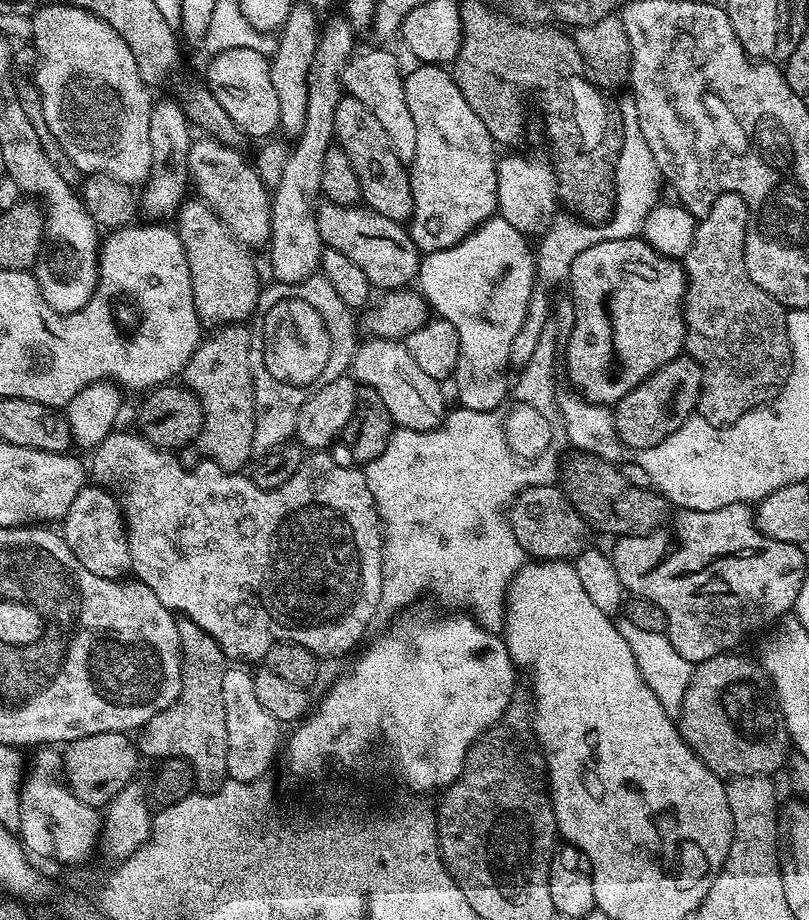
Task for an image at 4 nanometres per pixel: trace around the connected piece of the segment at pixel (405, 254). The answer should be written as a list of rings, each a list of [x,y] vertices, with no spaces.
[[[324,202],[317,207],[316,221],[318,222],[318,234],[321,245],[338,250],[350,258],[350,262],[358,265],[358,270],[366,274],[376,290],[400,290],[417,279],[420,270],[422,254],[414,246],[412,235],[408,233],[407,227],[399,220],[391,220],[382,214],[378,214],[367,206],[344,207],[329,202]]]

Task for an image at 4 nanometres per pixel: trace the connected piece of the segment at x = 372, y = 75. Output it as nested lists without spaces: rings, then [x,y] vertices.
[[[372,48],[361,56],[353,55],[340,73],[340,83],[347,95],[358,98],[358,102],[362,102],[362,106],[366,106],[366,110],[378,118],[382,130],[386,130],[386,138],[394,154],[398,154],[400,160],[411,162],[414,158],[416,131],[414,118],[410,118],[410,106],[406,106],[404,76],[397,55],[394,52],[383,52],[380,48]]]

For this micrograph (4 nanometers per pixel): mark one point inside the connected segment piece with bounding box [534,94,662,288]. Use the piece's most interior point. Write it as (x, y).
(637, 183)

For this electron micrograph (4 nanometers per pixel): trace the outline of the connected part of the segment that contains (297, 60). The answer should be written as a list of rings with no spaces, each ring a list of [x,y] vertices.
[[[306,2],[295,3],[280,29],[281,36],[269,61],[271,81],[278,97],[279,129],[292,136],[299,135],[305,126],[306,102],[309,101],[309,72],[320,33],[320,21],[317,19],[319,17],[315,9],[309,7]]]

